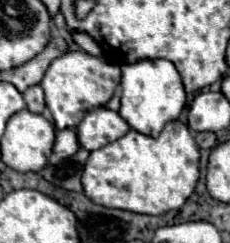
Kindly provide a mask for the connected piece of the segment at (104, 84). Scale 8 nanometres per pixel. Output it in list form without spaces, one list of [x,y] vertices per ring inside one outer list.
[[[66,51],[66,55],[60,55],[58,59],[54,59],[54,63],[50,63],[40,85],[44,89],[46,107],[50,109],[56,127],[70,129],[76,127],[88,111],[104,107],[114,95],[118,81],[120,67],[116,63],[104,57],[92,57],[86,51]]]

